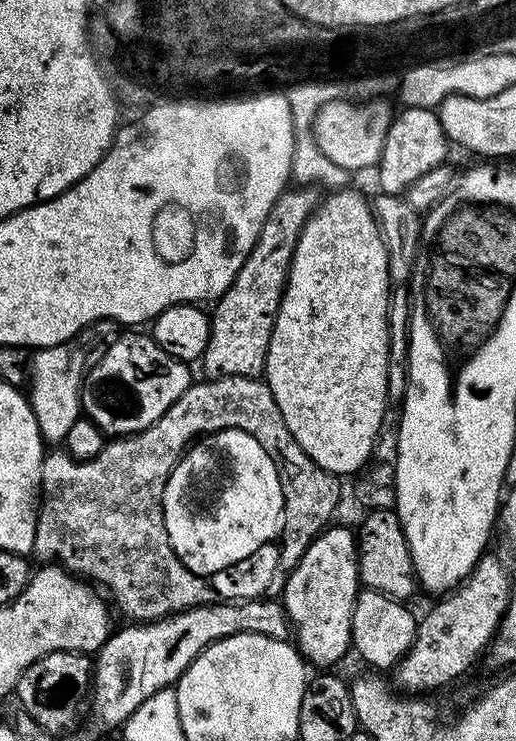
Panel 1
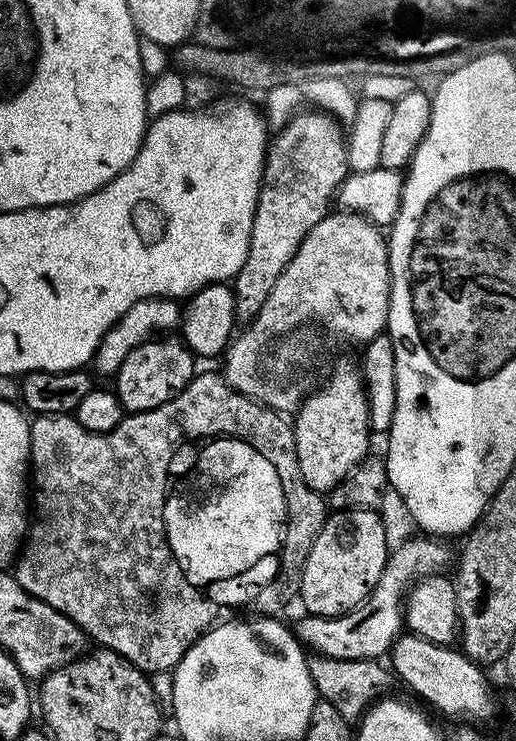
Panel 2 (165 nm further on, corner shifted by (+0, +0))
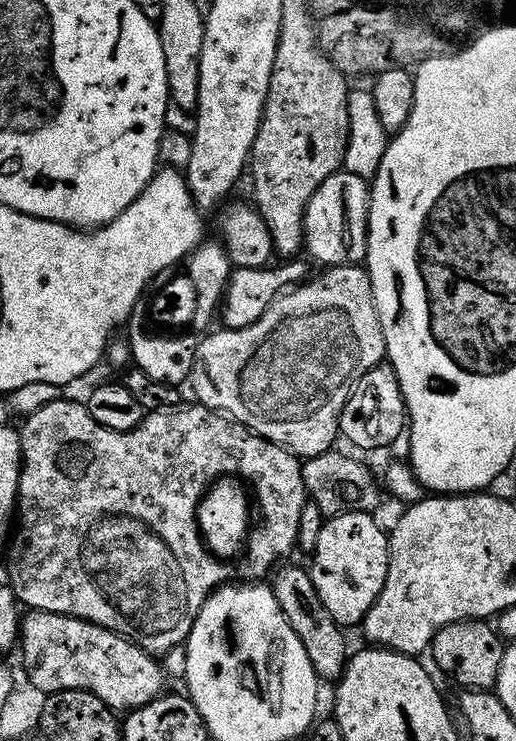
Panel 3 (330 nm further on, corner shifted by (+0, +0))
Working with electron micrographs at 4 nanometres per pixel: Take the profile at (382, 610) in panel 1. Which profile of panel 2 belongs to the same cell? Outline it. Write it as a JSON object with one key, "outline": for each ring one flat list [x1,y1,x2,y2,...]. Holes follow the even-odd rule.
{"outline":[[402,634,392,644,390,653,391,671,412,692,417,692,428,704,433,704,440,712,460,720,456,722,476,722,488,720,496,712,496,700,492,688,484,677,485,669,464,655,463,651,446,644,426,642,411,634]]}

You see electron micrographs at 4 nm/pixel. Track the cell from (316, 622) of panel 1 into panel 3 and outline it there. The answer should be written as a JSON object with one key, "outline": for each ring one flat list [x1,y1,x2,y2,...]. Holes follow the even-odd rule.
{"outline":[[347,512,327,517,318,534,316,550,310,556,310,575,322,606,341,626,359,625,386,582,388,532,380,528,381,521,369,513]]}

